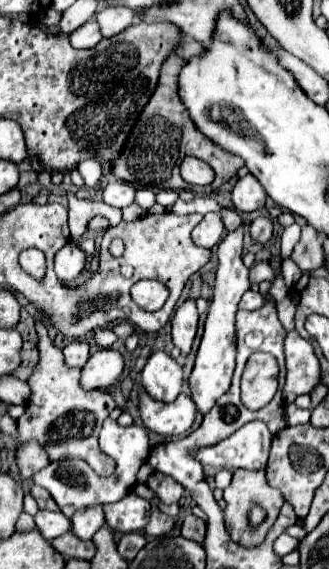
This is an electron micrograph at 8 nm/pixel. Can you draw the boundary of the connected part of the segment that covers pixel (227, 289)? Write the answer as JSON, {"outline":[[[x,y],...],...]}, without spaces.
{"outline":[[[237,227],[233,233],[227,233],[219,243],[219,267],[217,281],[213,289],[213,303],[209,307],[209,315],[205,321],[205,333],[197,351],[195,367],[189,377],[191,395],[199,413],[207,413],[217,399],[231,387],[231,375],[235,369],[235,311],[241,301],[241,295],[249,289],[249,269],[241,261],[243,251],[243,227]]]}

